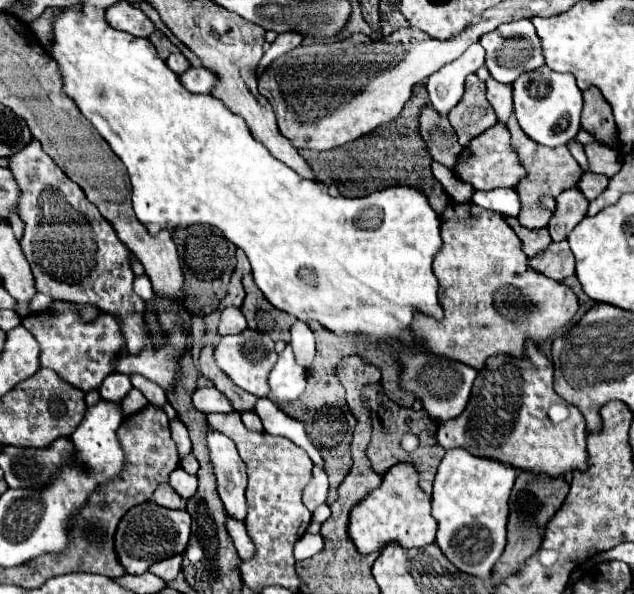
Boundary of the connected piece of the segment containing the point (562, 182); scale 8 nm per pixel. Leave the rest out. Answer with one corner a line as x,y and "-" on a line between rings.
511,113
509,121
507,121
507,129
511,131
511,141
513,141
513,147
517,149
519,157
521,157
521,163
529,169
529,177
525,177
525,181
521,181
521,185
517,185
517,193
525,205
525,209
521,209
521,217
519,217
519,223
523,227
529,227
529,229
541,229
541,227
547,227
551,217
553,217
553,211
549,209
541,209
537,205
537,199
541,195
551,195
551,197
557,197
563,189
571,187
573,183
579,181
579,177
583,175
579,163
573,159
573,155
569,153
567,145
559,145
559,147
545,147
545,145
539,145
535,143
533,139
529,139
523,129
519,127
517,123
517,117
515,113

